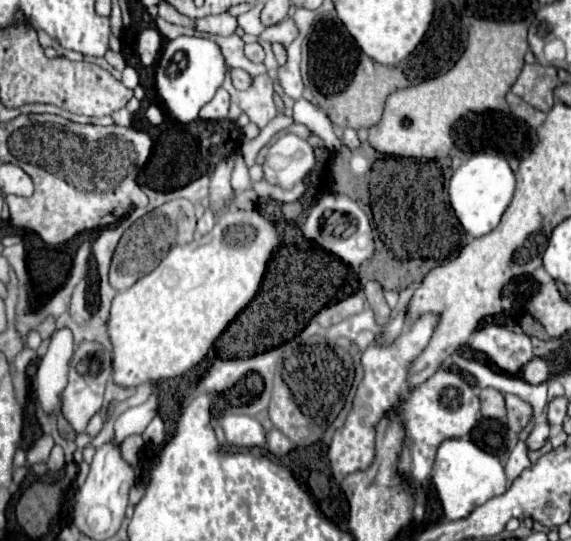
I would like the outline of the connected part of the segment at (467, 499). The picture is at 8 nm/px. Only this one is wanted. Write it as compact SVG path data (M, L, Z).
M448 438L438 448L432 484L438 492L446 519L458 520L458 518L468 516L476 506L488 502L490 498L504 494L506 474L504 474L504 466L500 464L498 456L492 456L480 450L472 440Z

